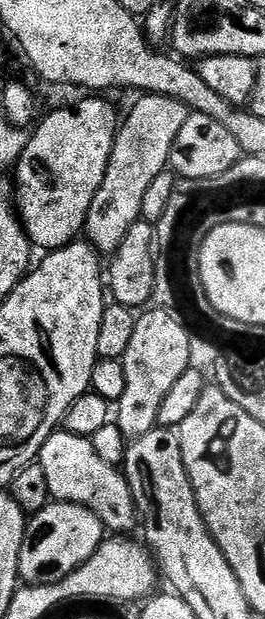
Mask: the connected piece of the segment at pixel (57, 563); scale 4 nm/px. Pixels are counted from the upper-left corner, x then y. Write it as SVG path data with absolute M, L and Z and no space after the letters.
M50 501L42 511L36 512L25 524L25 536L17 566L18 576L29 585L58 583L60 579L67 577L75 569L79 569L79 565L88 561L91 553L95 553L95 549L99 549L101 540L106 538L106 535L104 525L99 521L99 517L95 517L95 513L91 513L91 509L80 507L74 503Z

